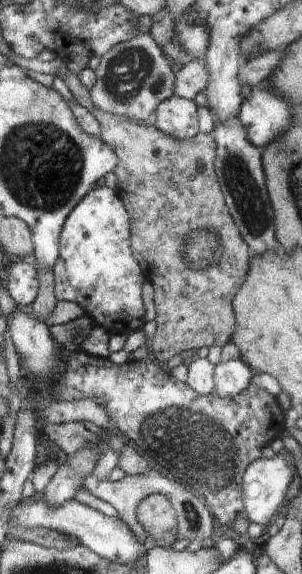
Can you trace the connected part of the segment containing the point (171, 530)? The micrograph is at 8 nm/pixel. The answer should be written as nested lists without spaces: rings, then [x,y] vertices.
[[[160,494],[146,496],[138,504],[133,519],[137,520],[150,534],[149,536],[154,538],[157,547],[172,548],[172,544],[178,540],[178,514],[174,512],[174,506],[171,505],[171,502]]]

